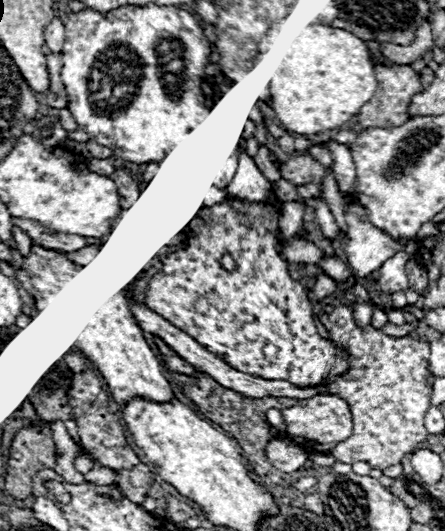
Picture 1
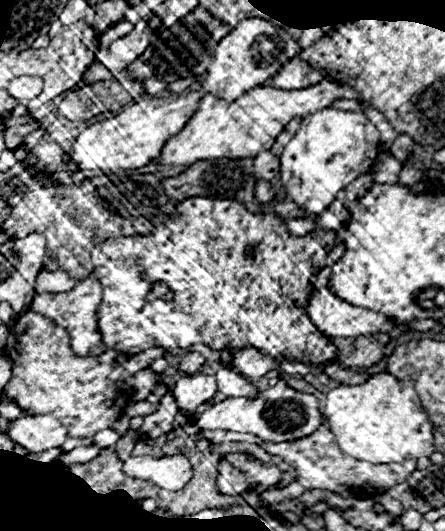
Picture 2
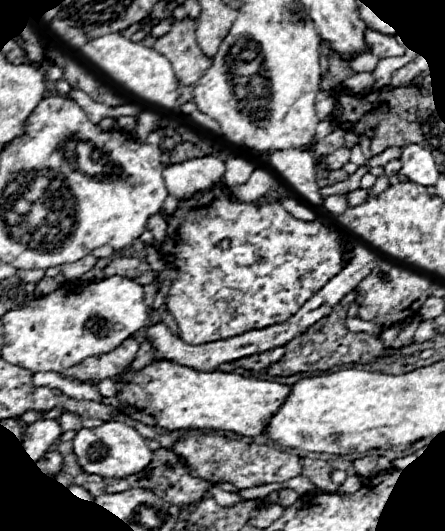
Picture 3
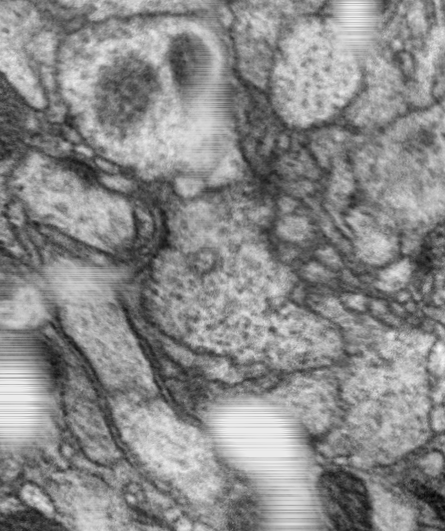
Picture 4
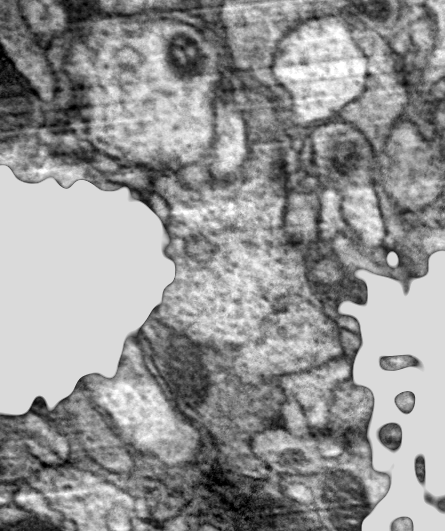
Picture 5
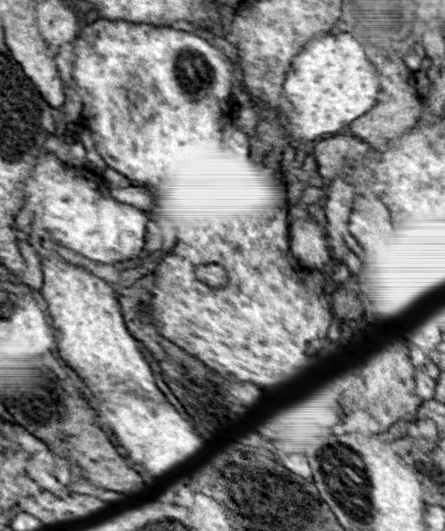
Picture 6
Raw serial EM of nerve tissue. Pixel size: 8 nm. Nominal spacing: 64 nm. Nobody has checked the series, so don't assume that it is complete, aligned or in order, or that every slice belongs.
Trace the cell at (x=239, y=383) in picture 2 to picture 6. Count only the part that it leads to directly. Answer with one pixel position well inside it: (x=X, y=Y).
(x=340, y=202)

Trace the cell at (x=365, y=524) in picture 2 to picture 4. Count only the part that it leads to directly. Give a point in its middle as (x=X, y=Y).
(x=416, y=18)

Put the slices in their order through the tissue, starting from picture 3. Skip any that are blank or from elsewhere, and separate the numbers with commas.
3, 1, 4, 6, 5, 2

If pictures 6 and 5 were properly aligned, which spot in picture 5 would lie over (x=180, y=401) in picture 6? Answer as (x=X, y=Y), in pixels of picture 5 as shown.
(x=166, y=381)

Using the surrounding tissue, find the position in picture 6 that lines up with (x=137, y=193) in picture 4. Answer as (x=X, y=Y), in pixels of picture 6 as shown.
(x=150, y=208)

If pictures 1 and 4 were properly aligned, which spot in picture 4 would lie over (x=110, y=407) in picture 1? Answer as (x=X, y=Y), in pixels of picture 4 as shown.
(x=99, y=402)

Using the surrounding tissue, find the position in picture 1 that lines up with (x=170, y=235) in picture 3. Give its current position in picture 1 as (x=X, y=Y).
(x=210, y=218)

